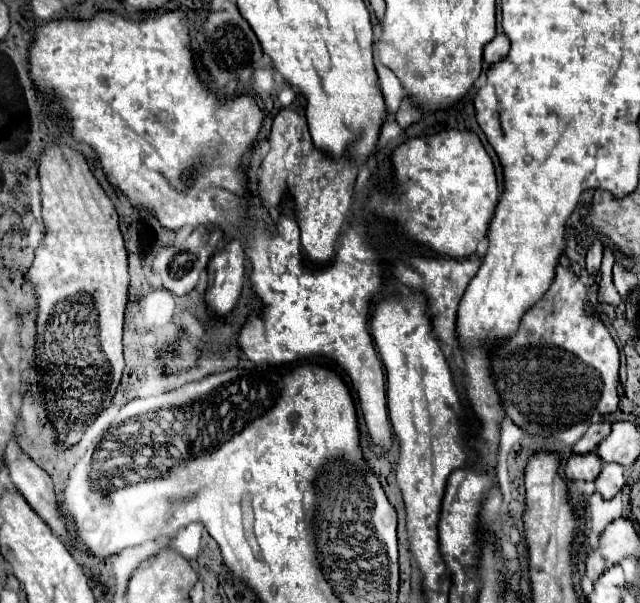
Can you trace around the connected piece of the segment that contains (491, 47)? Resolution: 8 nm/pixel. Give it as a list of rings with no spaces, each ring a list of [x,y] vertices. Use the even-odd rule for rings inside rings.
[[[498,34],[492,42],[488,42],[484,46],[484,60],[488,64],[494,64],[494,62],[500,62],[502,58],[506,58],[510,50],[510,40],[504,36],[504,34]]]

